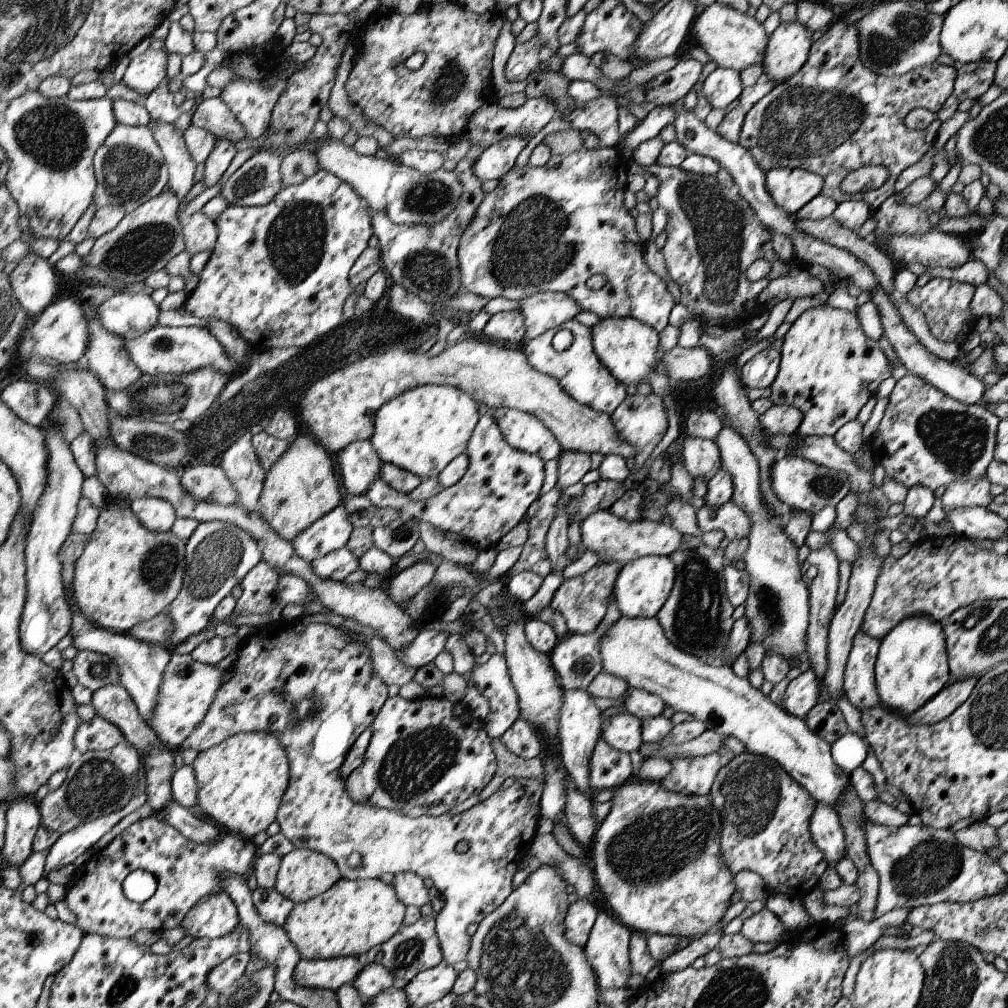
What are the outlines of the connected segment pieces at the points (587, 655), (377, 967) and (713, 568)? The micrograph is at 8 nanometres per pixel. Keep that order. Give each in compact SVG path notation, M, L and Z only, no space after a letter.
M612 596L607 600L607 613L603 616L603 620L600 621L594 632L585 635L568 634L552 649L550 654L551 663L557 672L557 678L562 688L566 691L572 689L586 691L595 678L602 672L601 647L599 646L601 636L621 616L622 614L617 607L617 602Z
M372 963L363 968L352 985L363 1000L370 1001L386 987L392 987L394 980L395 976L387 968L381 964Z
M685 534L682 544L669 554L675 566L674 586L656 617L666 638L676 648L708 660L713 666L732 668L732 660L727 658L726 651L733 628L734 610L725 591L724 551L708 547L701 536Z

